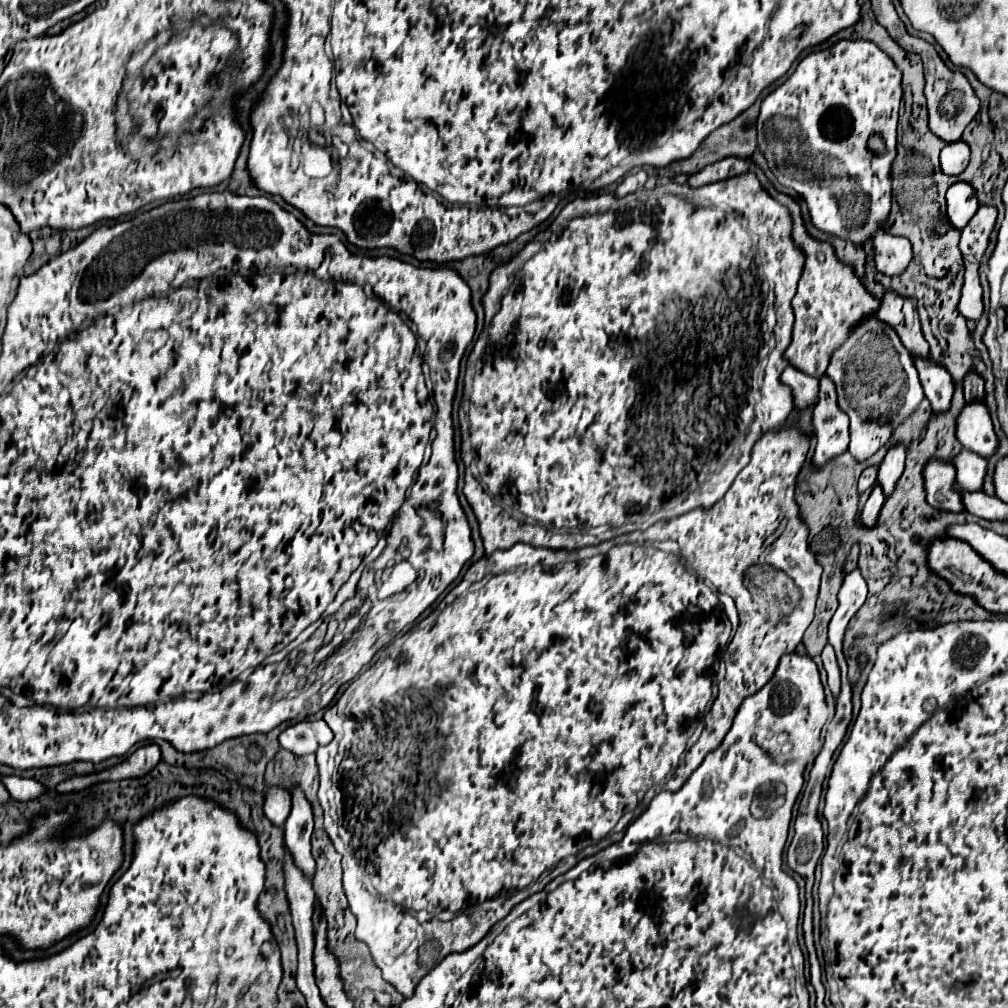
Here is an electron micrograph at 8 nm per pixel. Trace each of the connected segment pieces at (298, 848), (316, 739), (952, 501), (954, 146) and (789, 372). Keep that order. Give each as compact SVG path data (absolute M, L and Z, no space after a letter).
M299 785L291 789L291 813L283 825L285 845L293 853L293 859L307 877L315 873L315 861L311 857L311 833L313 833L313 809L305 799Z
M323 719L319 721L299 721L287 727L279 735L279 743L283 749L291 753L315 753L321 745L327 745L333 739L333 731L327 727Z
M931 457L923 467L923 481L927 503L931 507L953 513L963 511L959 487L955 481L955 469L951 463L943 461L941 457Z
M957 141L957 143L949 143L943 147L941 155L941 171L947 175L959 175L961 171L965 171L967 163L969 163L969 147L965 141Z
M789 365L781 373L781 383L791 387L795 409L801 411L801 409L817 403L817 385L819 385L819 379L813 379L811 375L805 375L799 369Z

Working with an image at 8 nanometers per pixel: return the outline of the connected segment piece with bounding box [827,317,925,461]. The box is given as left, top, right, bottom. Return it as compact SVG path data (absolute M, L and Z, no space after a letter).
M875 317L861 321L849 335L849 341L831 355L827 375L837 387L841 409L851 419L849 451L857 461L865 461L889 441L893 427L905 421L925 397L911 353L903 347L895 329Z

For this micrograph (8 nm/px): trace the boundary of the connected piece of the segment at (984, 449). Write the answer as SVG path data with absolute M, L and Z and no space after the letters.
M981 401L965 403L957 421L955 421L955 437L965 449L973 449L981 457L989 457L995 453L999 441L993 431L993 423L987 407Z

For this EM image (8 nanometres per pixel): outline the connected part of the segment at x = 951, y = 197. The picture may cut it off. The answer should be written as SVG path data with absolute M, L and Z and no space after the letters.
M955 183L947 189L947 219L949 225L955 229L963 229L971 217L975 215L975 211L979 209L977 205L977 197L973 197L973 187L969 183Z

